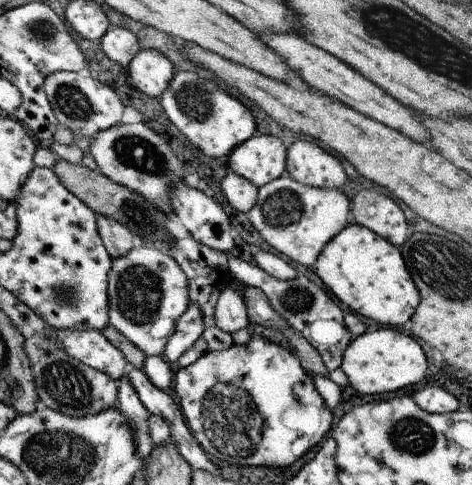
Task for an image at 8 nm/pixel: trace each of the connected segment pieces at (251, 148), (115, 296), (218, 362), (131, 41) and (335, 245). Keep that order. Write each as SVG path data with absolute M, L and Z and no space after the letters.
M255 134L237 146L224 164L260 188L286 174L287 152L280 138Z
M132 248L126 256L112 259L108 273L108 322L140 348L146 357L163 355L178 318L192 303L188 278L178 262L160 248Z
M252 334L246 345L233 344L230 348L224 350L210 351L204 353L196 362L190 366L181 367L174 378L174 388L178 398L180 398L180 408L182 418L186 419L187 425L194 435L195 441L200 446L212 455L220 456L228 464L236 464L236 466L251 466L251 467L264 467L264 468L285 468L290 467L296 460L299 460L310 452L312 448L330 432L332 428L332 420L334 416L329 406L324 402L320 396L311 374L308 374L301 362L298 354L289 348L276 344L259 334Z
M112 26L108 28L108 32L104 34L100 44L102 44L104 54L122 66L127 66L141 49L132 32L124 30L124 28L112 28Z
M357 223L348 225L337 234L318 255L313 270L317 274L317 281L342 304L346 304L352 313L362 314L382 326L402 326L411 320L416 307L420 304L419 290L404 264L404 258L399 247L394 246L385 238L379 237L366 227Z

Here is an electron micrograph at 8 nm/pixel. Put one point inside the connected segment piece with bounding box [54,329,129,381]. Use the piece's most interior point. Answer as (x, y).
(89, 346)

